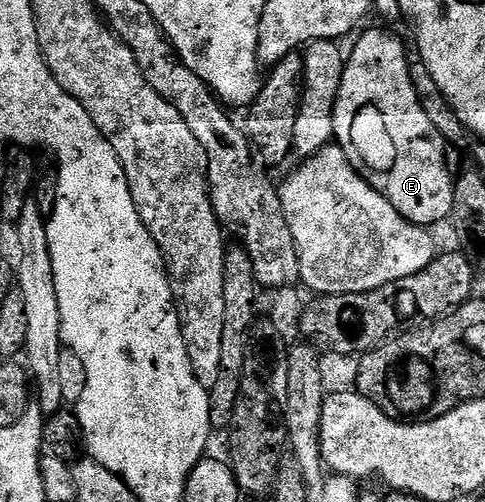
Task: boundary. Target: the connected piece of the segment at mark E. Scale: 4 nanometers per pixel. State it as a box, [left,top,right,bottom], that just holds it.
[333,29,455,229]

